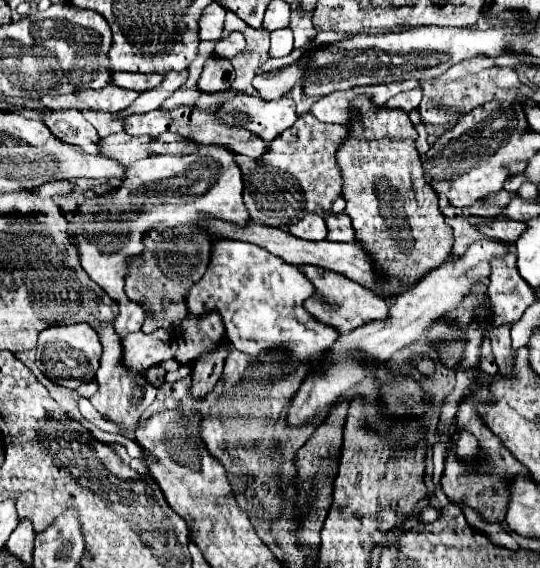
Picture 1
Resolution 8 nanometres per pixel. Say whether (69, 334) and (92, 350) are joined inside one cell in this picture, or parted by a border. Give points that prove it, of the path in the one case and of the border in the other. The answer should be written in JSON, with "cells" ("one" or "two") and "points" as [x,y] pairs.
{"cells":"one","points":[[81,338]]}

